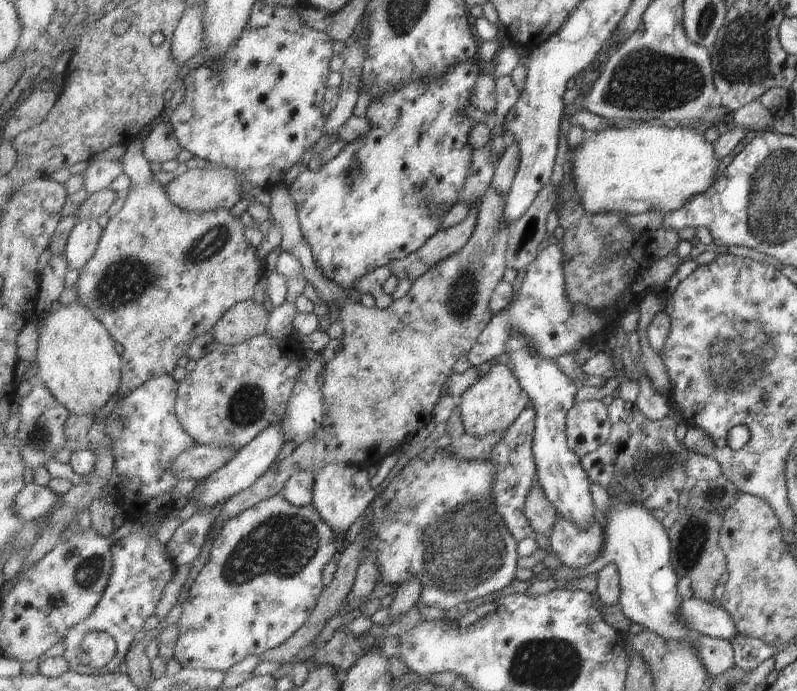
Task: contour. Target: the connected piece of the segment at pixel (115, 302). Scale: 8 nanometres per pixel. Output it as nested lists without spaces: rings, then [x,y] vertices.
[[[139,138],[132,142],[127,147],[121,160],[123,161],[124,172],[132,180],[132,187],[128,195],[125,196],[126,201],[122,209],[111,217],[109,224],[104,228],[95,256],[79,271],[79,277],[74,287],[77,293],[76,301],[85,304],[101,320],[103,326],[107,327],[111,336],[124,347],[122,354],[122,388],[119,394],[120,399],[123,400],[129,394],[133,394],[133,390],[139,390],[139,386],[145,386],[153,378],[170,375],[178,366],[177,360],[181,356],[187,355],[195,338],[203,333],[212,333],[215,325],[218,324],[230,308],[241,302],[253,299],[255,286],[259,284],[259,279],[262,278],[262,273],[264,272],[264,264],[257,256],[258,247],[251,246],[247,242],[247,238],[245,238],[246,226],[244,222],[239,218],[235,218],[235,214],[231,210],[219,209],[209,212],[187,212],[187,210],[181,210],[180,206],[175,206],[175,203],[171,202],[170,194],[167,194],[166,185],[155,182],[154,171],[151,170],[151,163],[145,155],[145,139]]]

